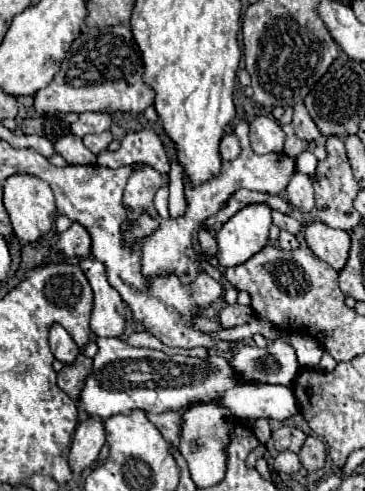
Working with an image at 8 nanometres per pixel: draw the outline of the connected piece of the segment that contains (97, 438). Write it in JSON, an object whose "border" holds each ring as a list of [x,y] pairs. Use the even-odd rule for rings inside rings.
{"border":[[[89,417],[83,423],[79,423],[79,427],[75,429],[75,435],[73,435],[71,451],[69,451],[71,471],[81,473],[81,471],[89,469],[97,461],[103,443],[105,443],[105,429],[103,429],[101,421]]]}

